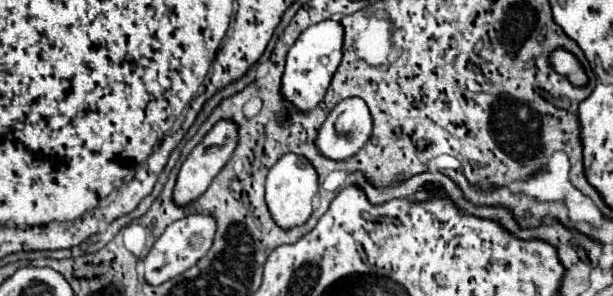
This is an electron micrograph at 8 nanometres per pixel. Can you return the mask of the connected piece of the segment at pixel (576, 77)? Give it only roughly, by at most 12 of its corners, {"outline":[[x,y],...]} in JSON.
{"outline":[[566,50],[552,52],[550,62],[574,86],[588,84],[576,56]]}

